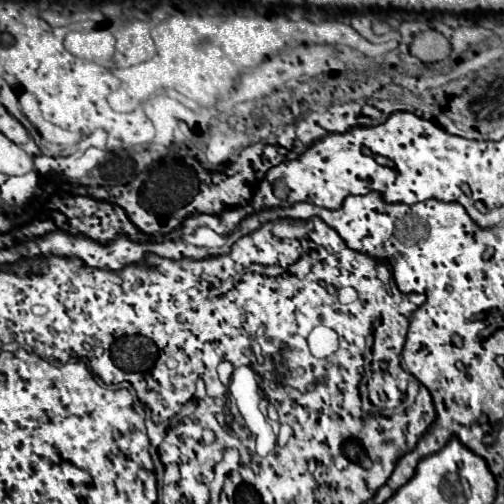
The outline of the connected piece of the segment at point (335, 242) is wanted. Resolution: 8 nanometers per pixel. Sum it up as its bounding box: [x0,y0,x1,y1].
[310,216,343,253]

